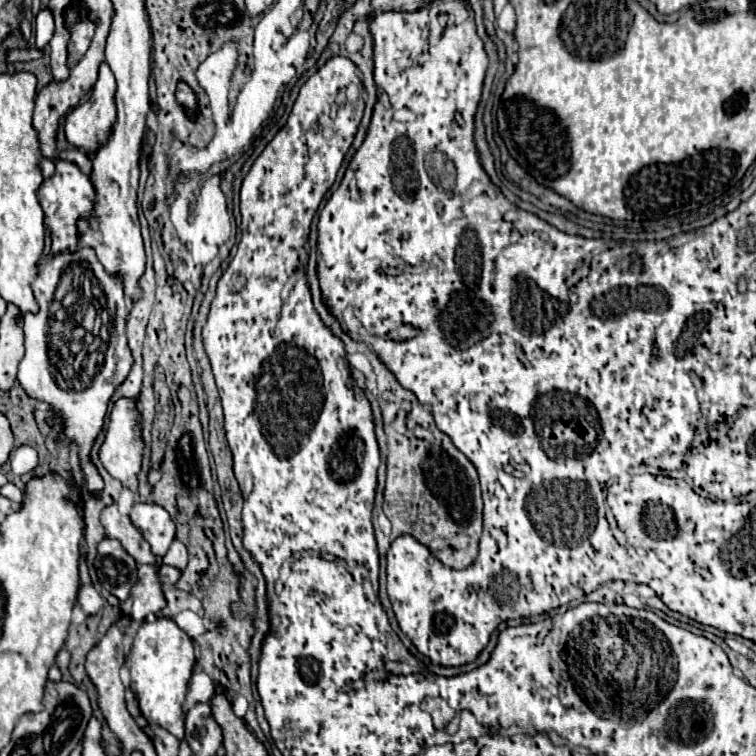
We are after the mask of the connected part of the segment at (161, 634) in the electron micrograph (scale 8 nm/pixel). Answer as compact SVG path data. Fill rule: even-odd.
M158 618L154 622L144 622L138 628L130 650L132 690L136 690L138 694L138 706L144 718L166 728L178 740L184 738L182 702L186 698L186 688L194 670L194 662L194 642L184 630L176 626L174 620Z

